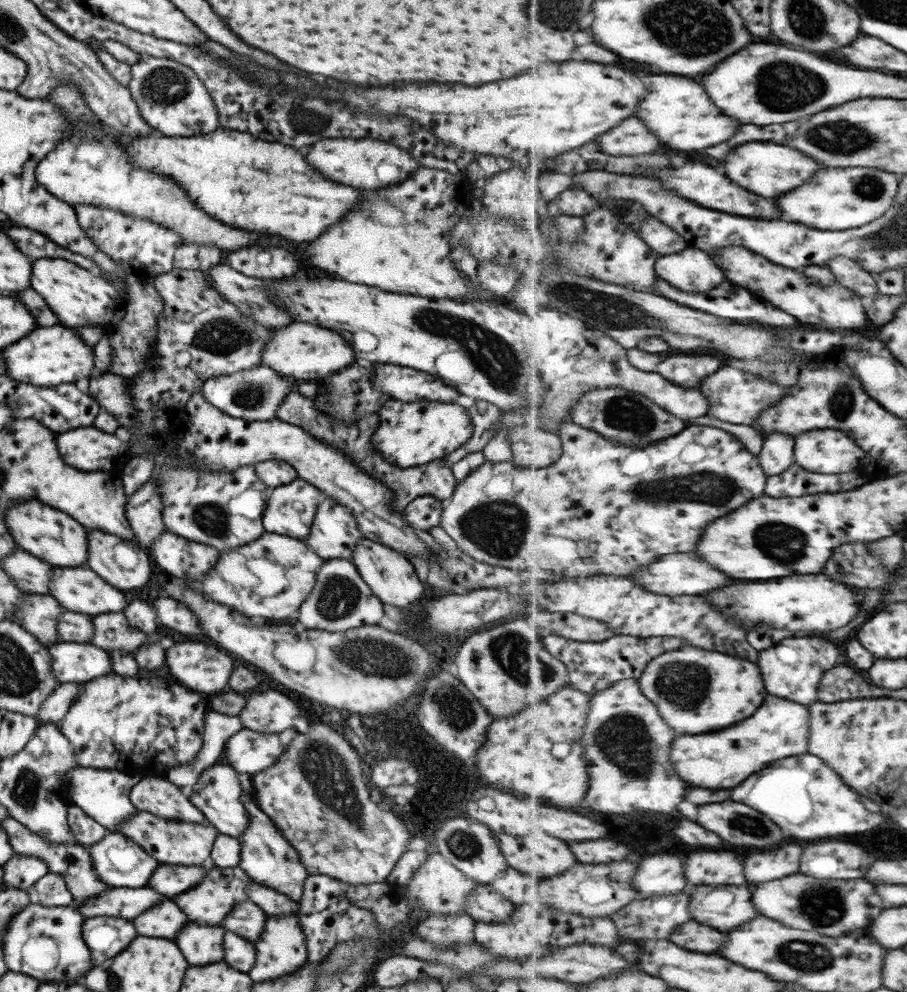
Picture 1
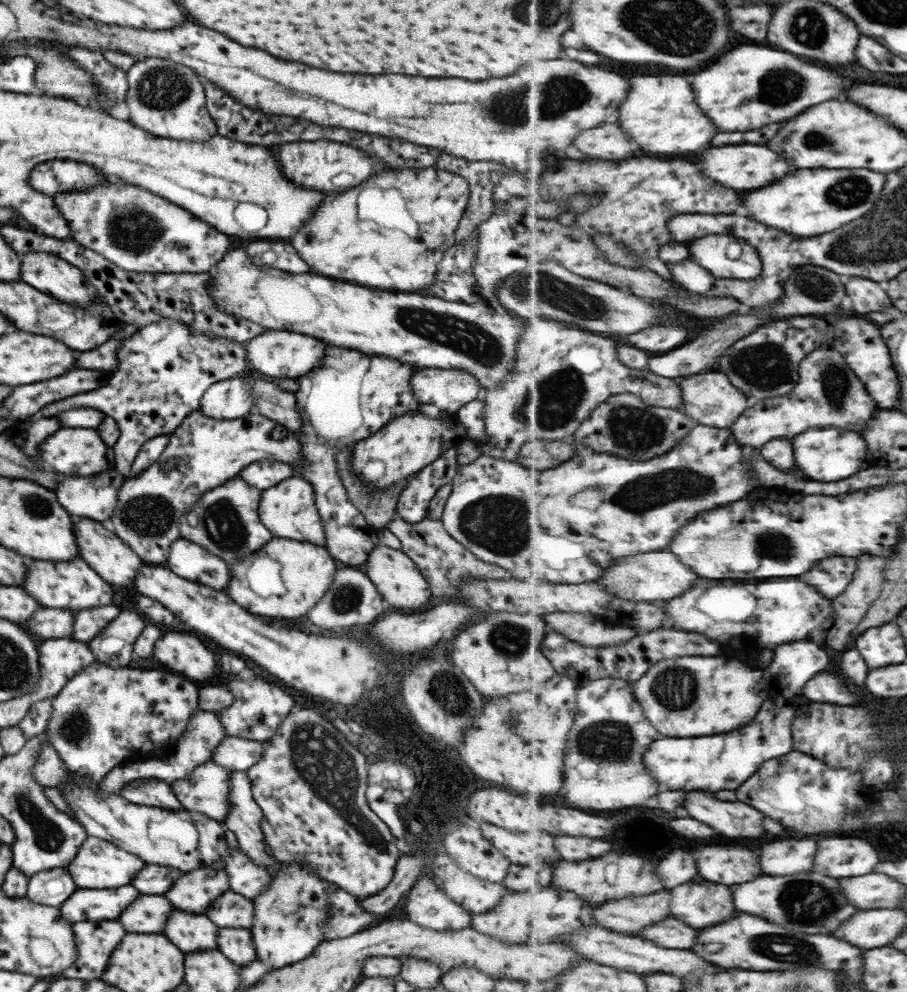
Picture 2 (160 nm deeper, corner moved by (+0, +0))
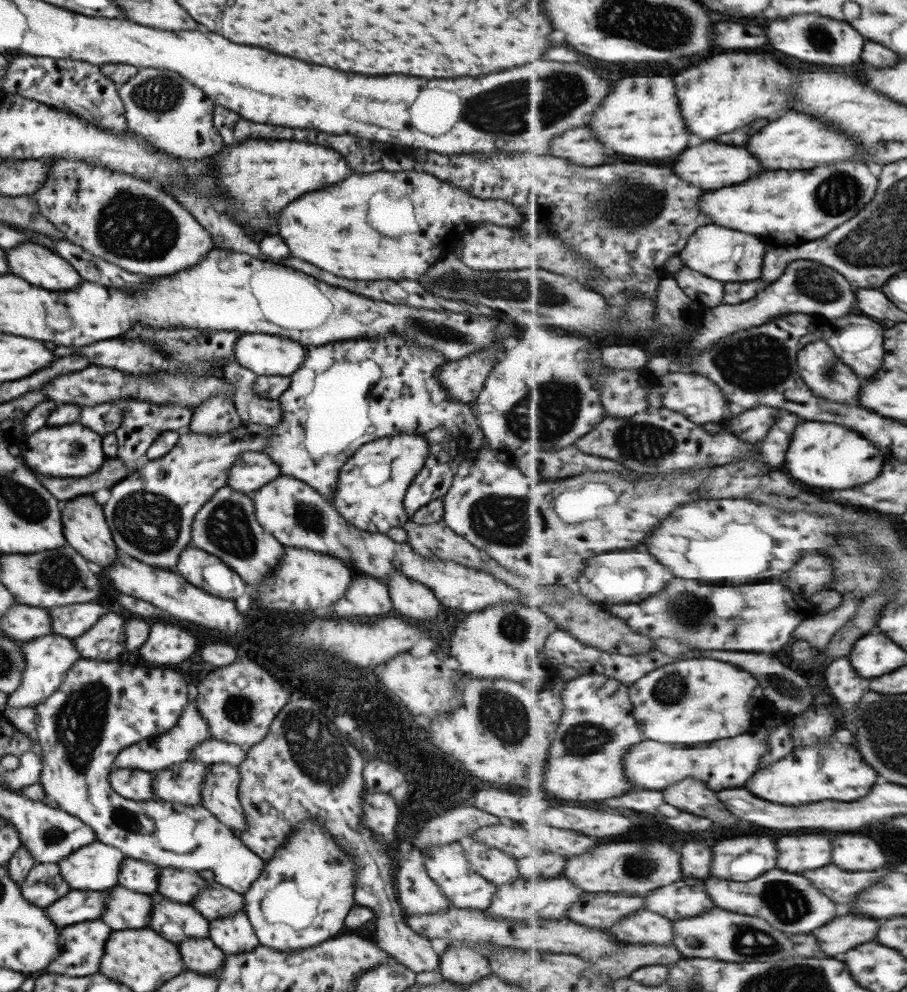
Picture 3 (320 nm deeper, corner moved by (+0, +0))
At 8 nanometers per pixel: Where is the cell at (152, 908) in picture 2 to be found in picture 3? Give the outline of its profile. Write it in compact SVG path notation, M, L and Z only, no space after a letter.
M115 885L105 889L107 900L103 902L100 921L111 930L143 928L151 916L151 900L139 892L129 892L122 886Z

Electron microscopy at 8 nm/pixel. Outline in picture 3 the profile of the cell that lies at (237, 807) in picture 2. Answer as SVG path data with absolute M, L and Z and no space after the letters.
M227 763L208 765L208 774L200 788L200 803L229 830L245 830L245 813L237 798L239 773Z

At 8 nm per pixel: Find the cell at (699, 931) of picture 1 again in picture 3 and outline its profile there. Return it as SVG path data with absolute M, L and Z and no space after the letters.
M639 909L605 930L625 943L670 945L675 938L671 919L647 909Z

